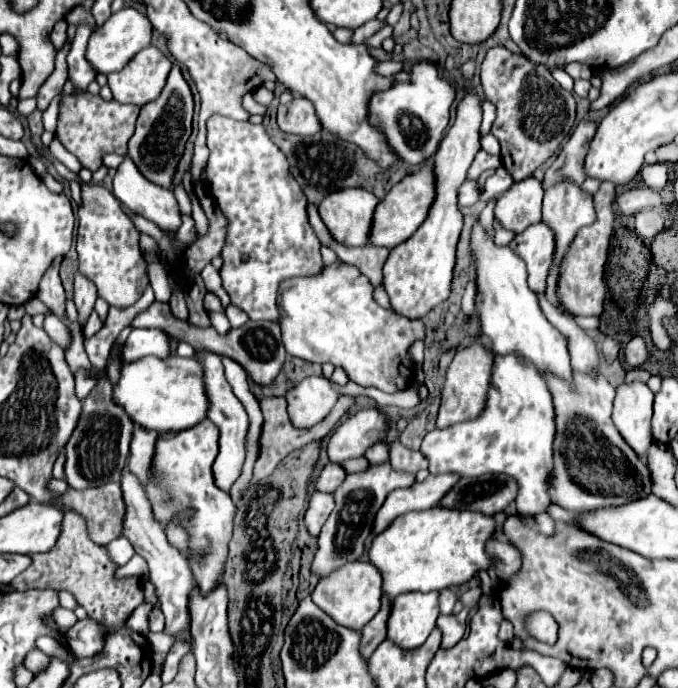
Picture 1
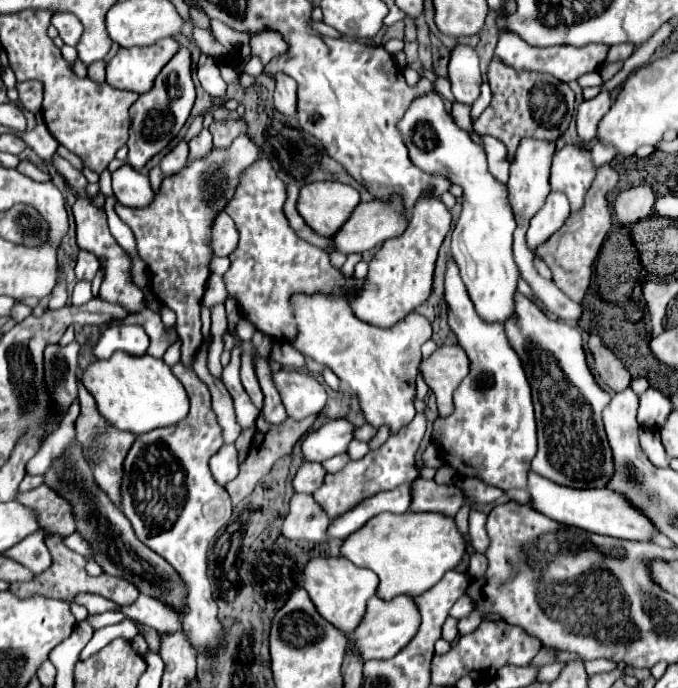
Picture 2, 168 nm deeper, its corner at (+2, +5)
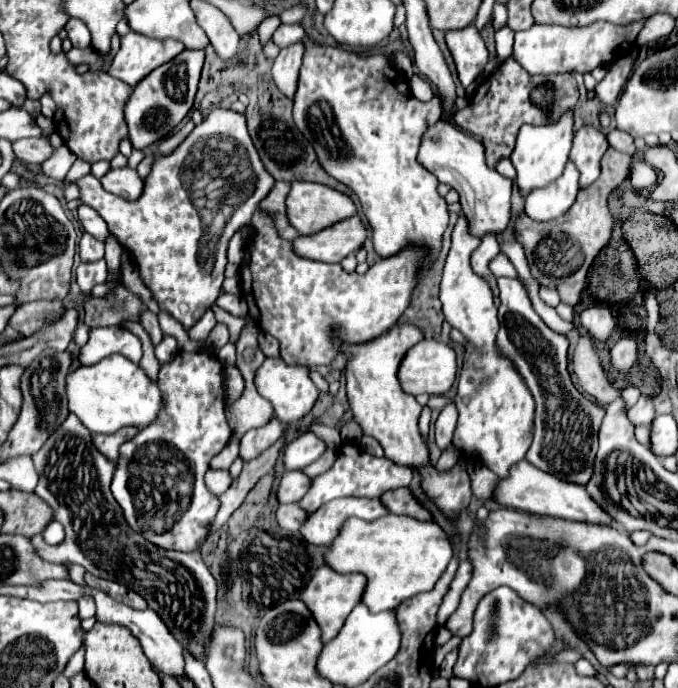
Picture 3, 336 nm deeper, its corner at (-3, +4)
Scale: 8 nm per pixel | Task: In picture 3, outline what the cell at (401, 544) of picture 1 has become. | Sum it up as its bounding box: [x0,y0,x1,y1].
[325,514,453,614]

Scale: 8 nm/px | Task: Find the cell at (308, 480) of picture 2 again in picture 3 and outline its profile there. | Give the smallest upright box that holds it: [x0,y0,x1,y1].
[275,472,311,504]

